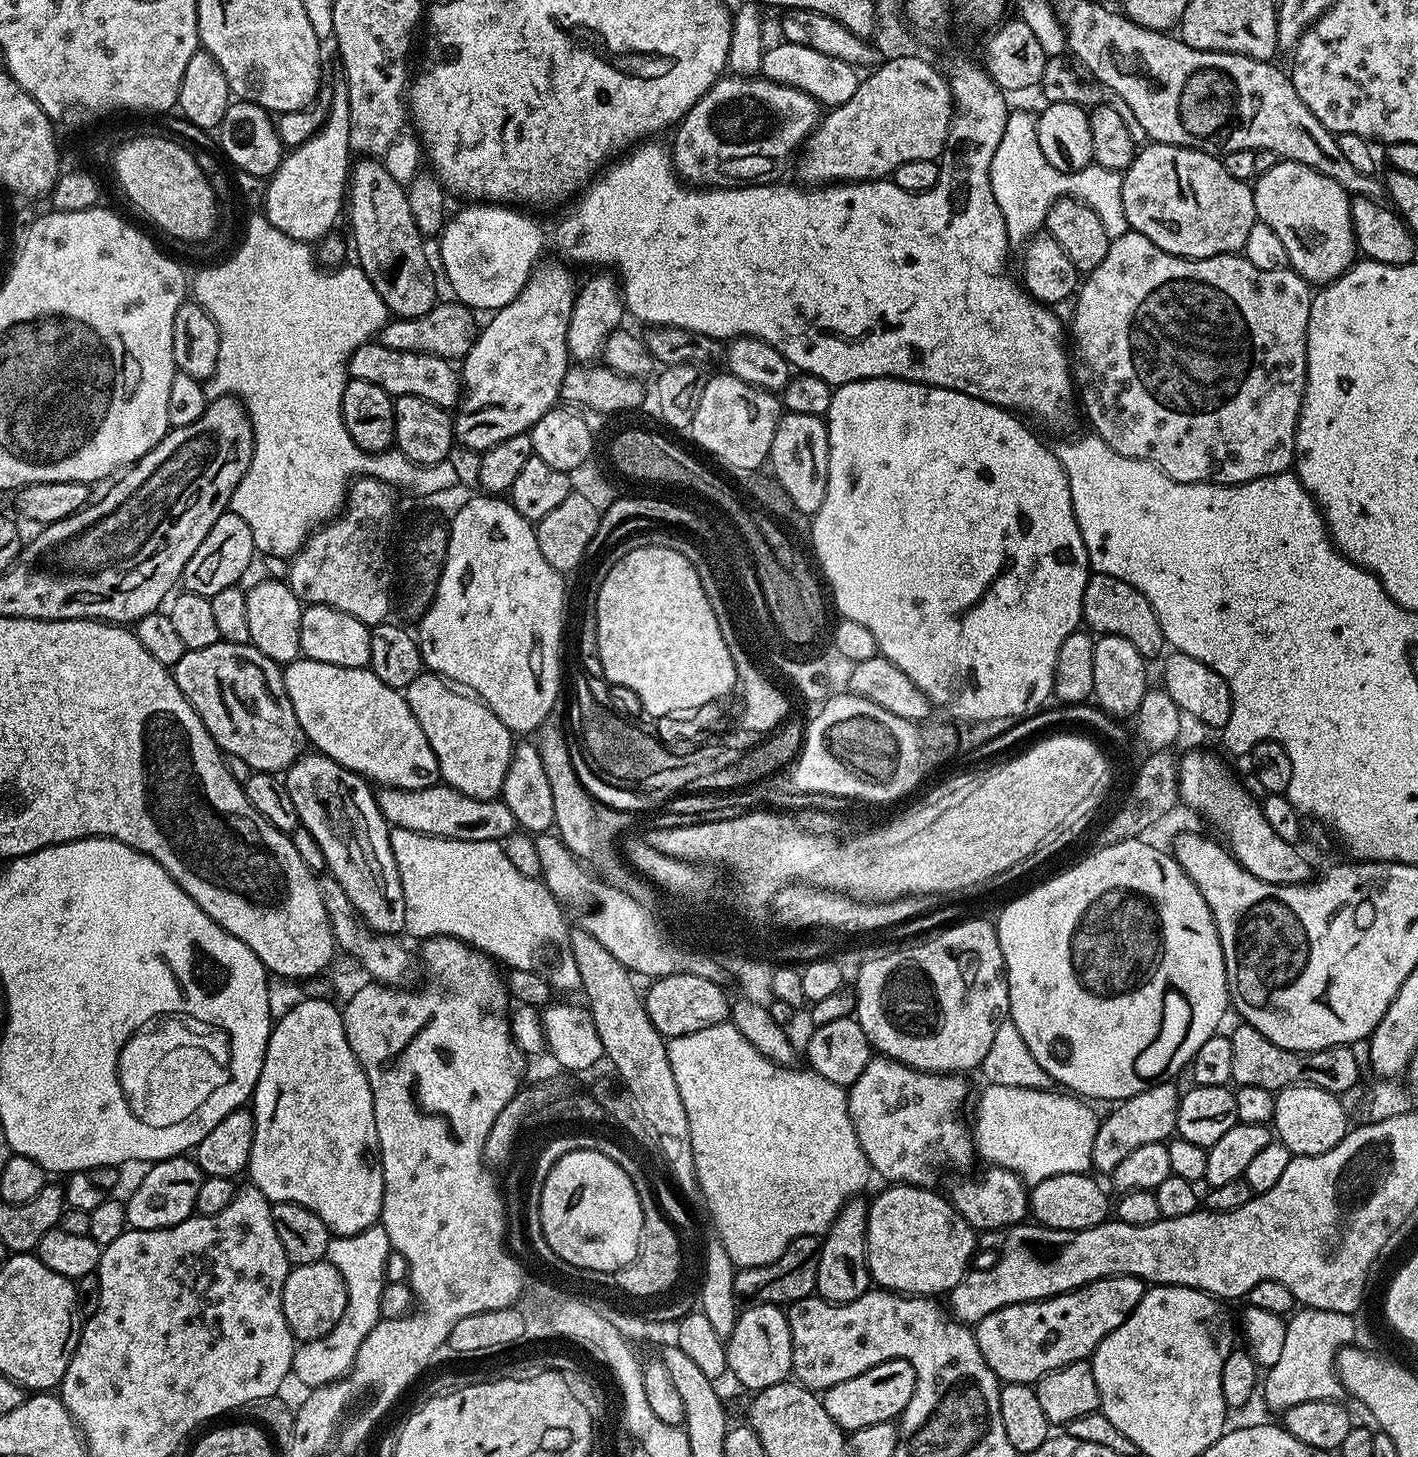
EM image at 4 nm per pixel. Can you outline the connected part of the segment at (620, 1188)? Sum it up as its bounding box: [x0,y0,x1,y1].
[540,1150,642,1274]

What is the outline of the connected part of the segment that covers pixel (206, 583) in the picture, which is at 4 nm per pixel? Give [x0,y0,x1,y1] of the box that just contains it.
[182,510,256,598]

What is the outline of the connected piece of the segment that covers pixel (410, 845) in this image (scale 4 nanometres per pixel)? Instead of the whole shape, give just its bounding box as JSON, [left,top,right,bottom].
[388,828,570,971]

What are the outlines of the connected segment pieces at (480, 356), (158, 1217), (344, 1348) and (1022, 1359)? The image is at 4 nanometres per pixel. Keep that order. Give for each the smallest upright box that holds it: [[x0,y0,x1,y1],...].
[[454,262,578,454],[127,1155,206,1230],[291,1226,392,1389],[975,1276,1145,1385]]

